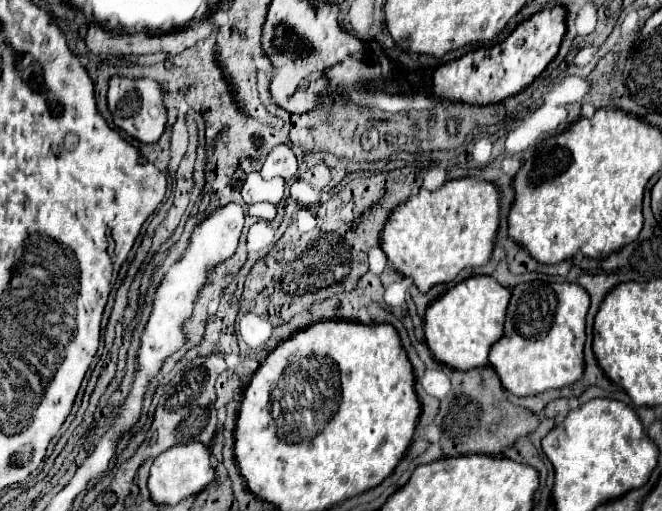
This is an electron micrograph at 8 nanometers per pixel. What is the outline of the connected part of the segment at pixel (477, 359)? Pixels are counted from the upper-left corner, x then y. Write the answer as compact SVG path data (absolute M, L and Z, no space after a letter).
M472 276L434 300L424 316L426 344L434 358L456 370L472 370L488 364L492 344L504 336L504 318L510 290L492 276Z

